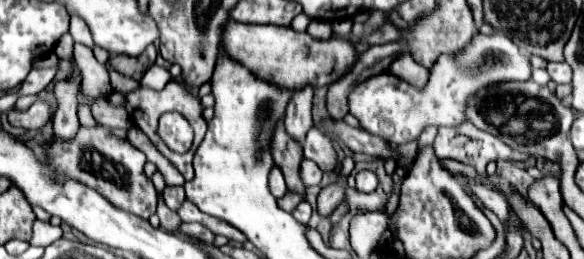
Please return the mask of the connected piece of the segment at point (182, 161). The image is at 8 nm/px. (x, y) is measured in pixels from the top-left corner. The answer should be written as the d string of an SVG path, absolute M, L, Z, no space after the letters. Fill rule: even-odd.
M170 80L168 84L166 84L166 88L164 90L160 90L160 92L156 92L156 90L150 90L150 88L146 88L146 86L138 86L136 90L132 90L130 94L122 94L122 92L112 92L110 96L108 96L108 102L112 104L112 106L122 106L126 112L128 112L128 116L132 118L132 122L152 140L152 144L158 148L158 152L162 154L162 156L166 156L178 170L180 170L180 174L186 178L186 180L192 180L194 178L194 174L192 174L192 156L194 156L194 152L196 152L196 148L198 148L198 144L202 142L202 138L204 138L204 134L206 134L206 122L202 120L202 116L200 116L200 112L202 112L202 108L200 108L200 102L198 102L198 98L184 86L184 84L180 84L180 82L174 82L174 80ZM170 110L176 110L176 112L180 112L180 114L184 114L184 118L188 118L188 122L190 122L190 126L194 128L194 146L184 154L184 156L180 156L180 154L176 154L176 152L172 152L172 150L168 150L166 146L164 146L164 142L158 138L158 134L156 134L156 128L158 128L158 118L160 118L160 114L164 114L164 112L170 112Z

